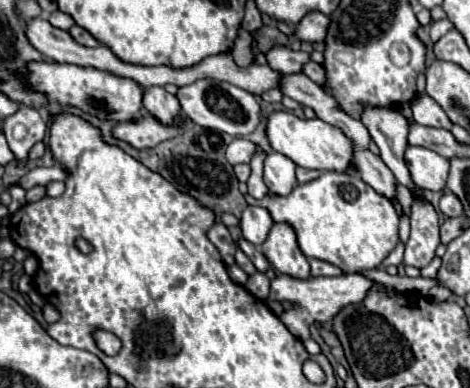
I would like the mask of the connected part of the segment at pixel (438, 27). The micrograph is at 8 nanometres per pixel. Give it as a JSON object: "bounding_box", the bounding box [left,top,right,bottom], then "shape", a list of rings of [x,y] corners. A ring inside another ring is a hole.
{"bounding_box":[430,18,454,42],"shape":[[[444,18],[444,20],[438,20],[438,22],[432,22],[430,24],[430,38],[432,38],[432,42],[436,42],[440,36],[444,36],[448,30],[452,30],[454,28],[454,24],[448,20],[448,18]]]}

